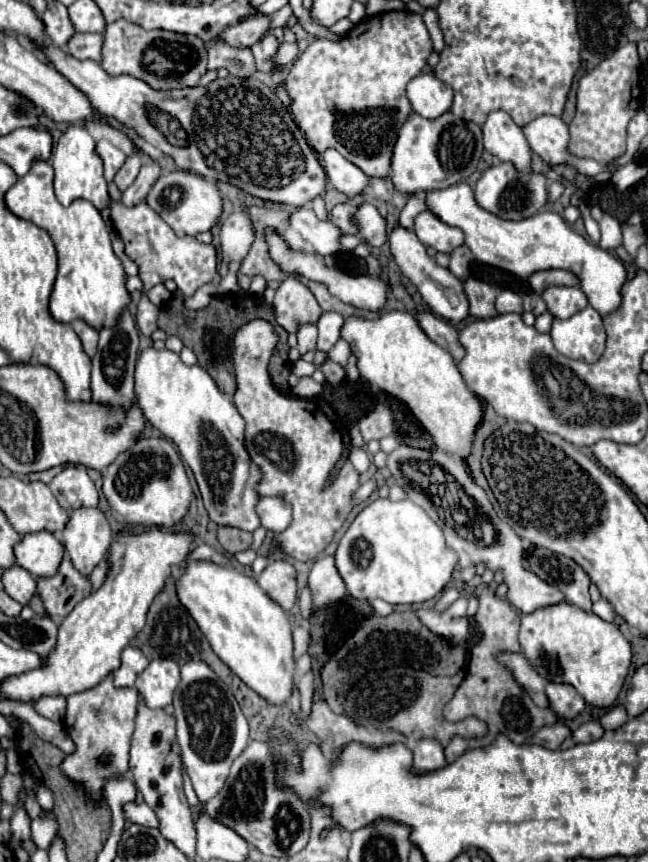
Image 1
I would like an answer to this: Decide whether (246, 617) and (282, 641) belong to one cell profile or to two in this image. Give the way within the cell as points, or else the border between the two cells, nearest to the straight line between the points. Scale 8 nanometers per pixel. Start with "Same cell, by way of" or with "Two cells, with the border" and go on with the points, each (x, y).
Same cell, by way of (264, 633)

